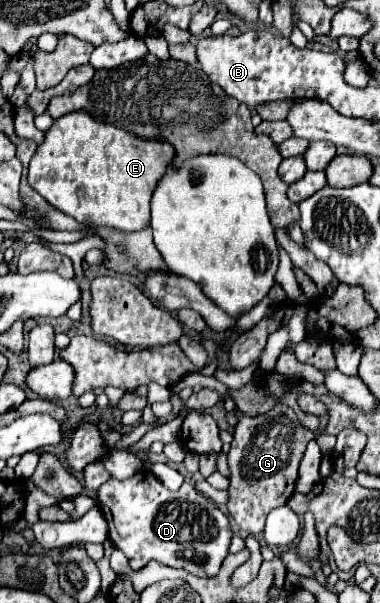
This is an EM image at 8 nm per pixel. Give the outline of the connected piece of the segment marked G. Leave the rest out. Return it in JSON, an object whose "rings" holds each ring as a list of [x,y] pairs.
{"rings":[[[277,406],[265,416],[249,418],[237,410],[239,424],[233,432],[233,444],[229,450],[229,468],[231,468],[231,486],[229,486],[229,514],[237,526],[253,536],[261,536],[263,522],[273,508],[287,504],[295,492],[297,470],[305,446],[315,434],[307,432],[295,412],[287,406]]]}

